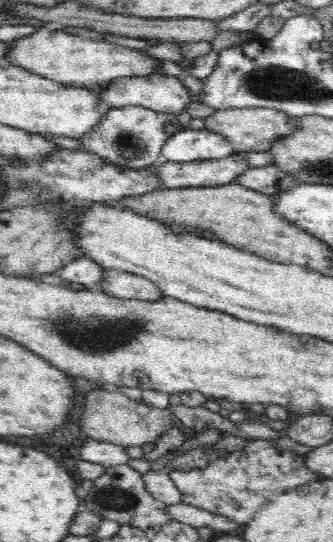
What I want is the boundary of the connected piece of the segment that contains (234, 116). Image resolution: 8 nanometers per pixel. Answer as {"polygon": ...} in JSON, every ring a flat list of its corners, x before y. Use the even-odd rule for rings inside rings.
{"polygon":[[233,108,213,111,212,116,206,116,204,118,204,130,224,136,224,139,229,141,236,152,265,152,274,140,289,132,286,118,286,115,272,109]]}

